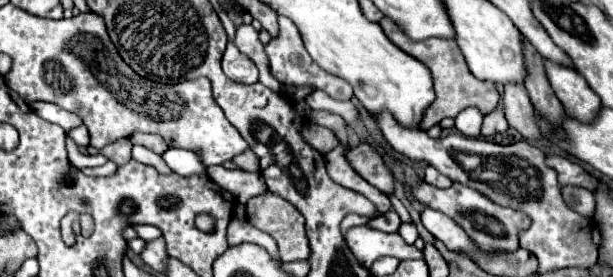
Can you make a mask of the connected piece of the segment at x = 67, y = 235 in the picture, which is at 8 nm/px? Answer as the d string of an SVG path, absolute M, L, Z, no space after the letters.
M70 213L62 219L62 239L66 245L74 243L74 231L72 231L72 223L76 221L76 213Z

